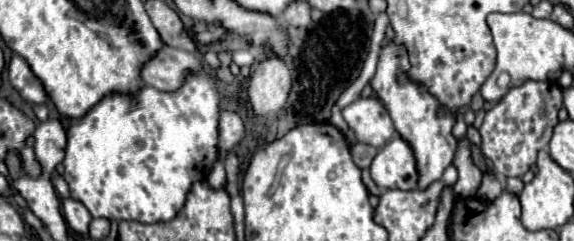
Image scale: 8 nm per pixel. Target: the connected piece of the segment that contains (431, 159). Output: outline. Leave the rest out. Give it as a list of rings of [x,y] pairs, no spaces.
[[[389,43],[387,47],[381,49],[379,55],[379,63],[377,63],[377,71],[375,77],[371,79],[371,87],[375,89],[377,97],[385,103],[397,133],[413,147],[413,155],[417,159],[417,187],[425,189],[431,183],[435,183],[437,179],[441,179],[443,171],[447,165],[451,165],[455,149],[457,149],[457,141],[451,133],[453,123],[455,123],[455,115],[447,113],[445,117],[439,117],[437,111],[441,109],[439,101],[429,95],[427,87],[417,85],[417,83],[399,83],[397,77],[409,69],[409,59],[407,59],[407,51],[399,45]]]

